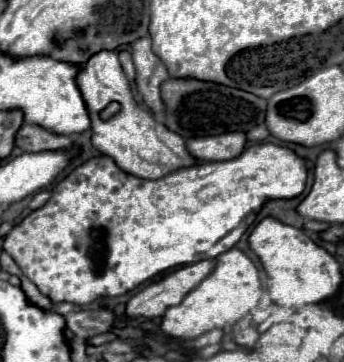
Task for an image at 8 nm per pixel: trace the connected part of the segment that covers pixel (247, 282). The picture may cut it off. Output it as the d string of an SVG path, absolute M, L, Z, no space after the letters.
M233 248L217 258L213 272L199 286L195 286L179 306L173 306L165 312L161 330L167 336L191 340L213 328L235 324L257 306L259 298L261 298L261 280L255 264L241 250Z

